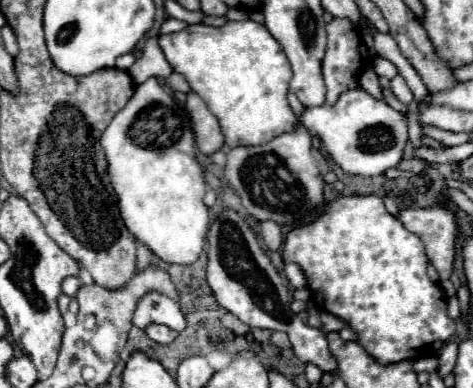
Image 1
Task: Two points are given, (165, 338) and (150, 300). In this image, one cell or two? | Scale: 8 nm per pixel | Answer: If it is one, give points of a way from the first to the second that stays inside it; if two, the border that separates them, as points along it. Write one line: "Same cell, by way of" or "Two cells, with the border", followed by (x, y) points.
Two cells, with the border (145, 331), (149, 326), (163, 325), (168, 326), (173, 330), (176, 330), (178, 333)

